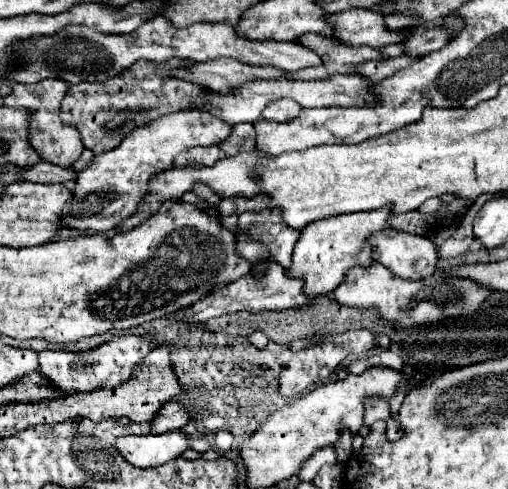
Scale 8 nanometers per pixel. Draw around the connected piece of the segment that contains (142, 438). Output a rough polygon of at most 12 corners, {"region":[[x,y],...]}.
{"region":[[125,435],[115,449],[147,469],[181,457],[189,435]]}

